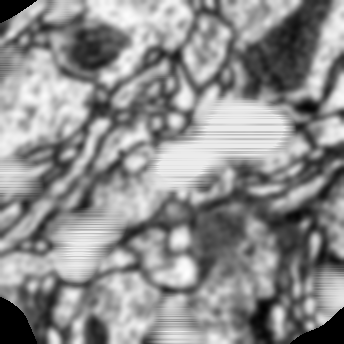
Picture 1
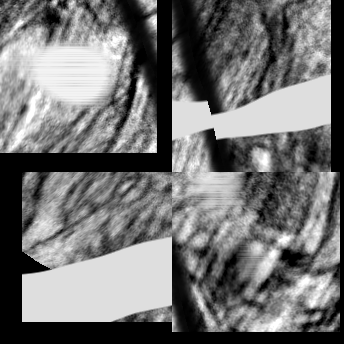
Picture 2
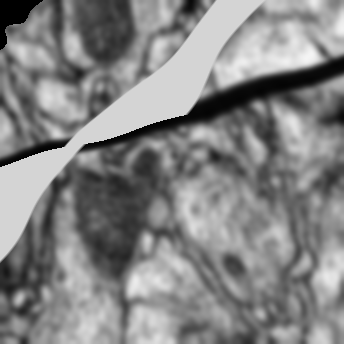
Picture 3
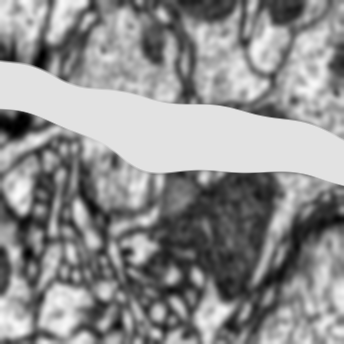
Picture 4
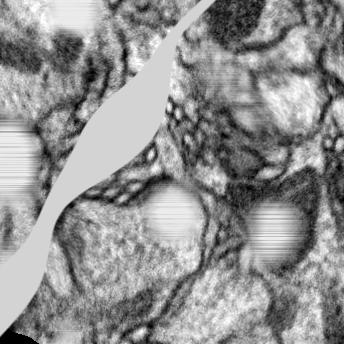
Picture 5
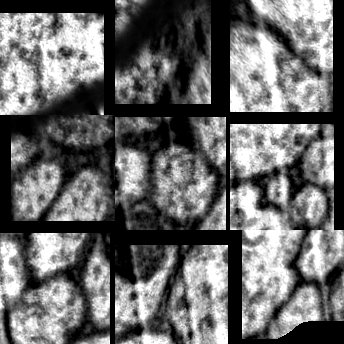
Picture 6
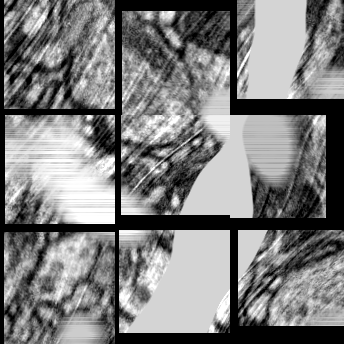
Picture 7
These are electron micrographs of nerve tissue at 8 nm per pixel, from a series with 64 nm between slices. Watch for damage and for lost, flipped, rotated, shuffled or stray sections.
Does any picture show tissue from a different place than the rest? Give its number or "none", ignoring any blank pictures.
6

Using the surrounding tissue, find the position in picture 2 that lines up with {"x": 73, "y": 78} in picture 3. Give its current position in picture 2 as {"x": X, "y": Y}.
{"x": 292, "y": 264}

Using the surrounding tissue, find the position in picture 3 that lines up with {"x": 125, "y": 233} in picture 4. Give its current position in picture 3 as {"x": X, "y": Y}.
{"x": 182, "y": 167}

